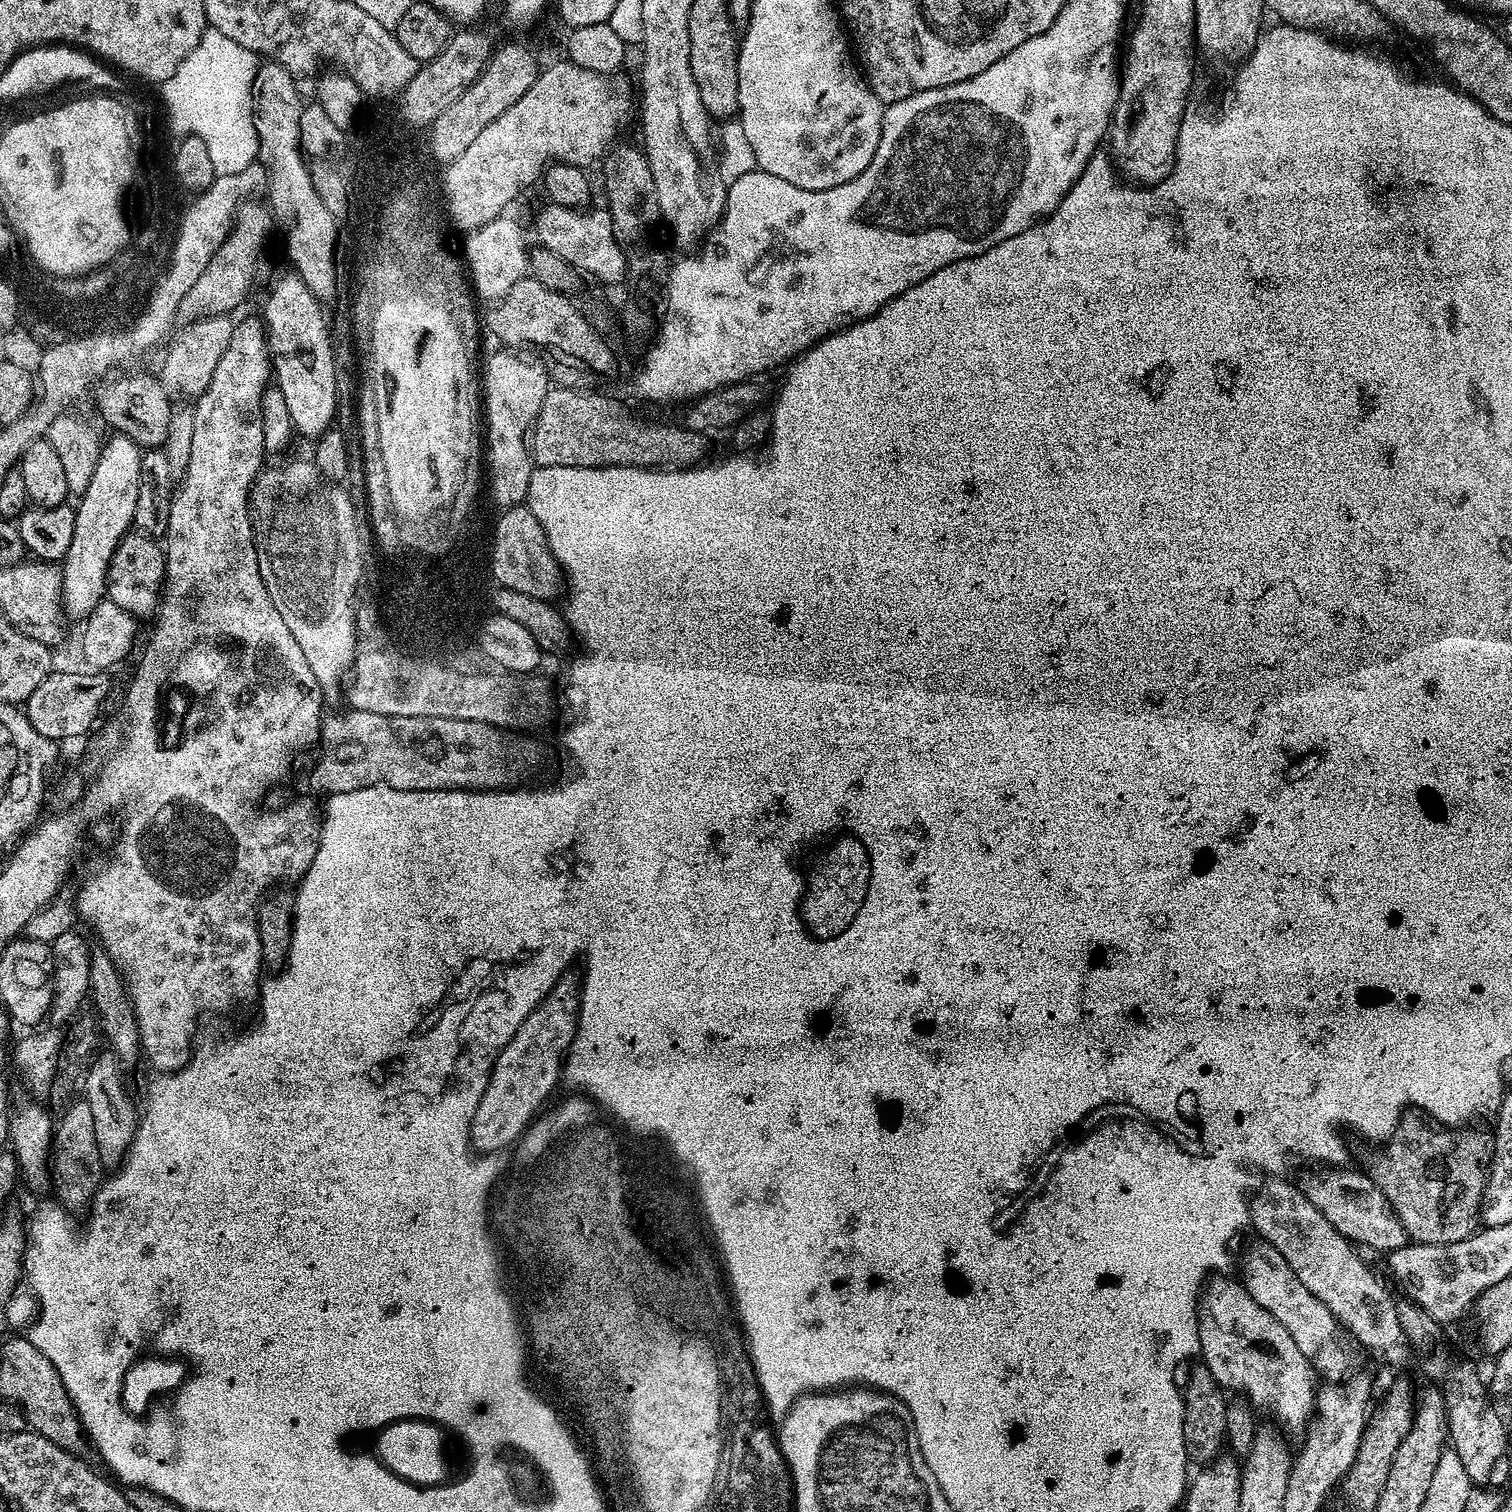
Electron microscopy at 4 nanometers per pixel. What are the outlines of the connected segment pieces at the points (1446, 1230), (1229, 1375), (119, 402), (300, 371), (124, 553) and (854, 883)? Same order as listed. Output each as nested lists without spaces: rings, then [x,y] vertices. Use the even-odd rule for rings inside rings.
[[[1405,1115],[1396,1128],[1396,1133],[1383,1145],[1384,1153],[1370,1169],[1372,1181],[1386,1194],[1394,1214],[1417,1244],[1450,1244],[1462,1242],[1475,1236],[1482,1224],[1484,1190],[1488,1187],[1488,1170],[1492,1167],[1494,1140],[1484,1132],[1472,1130],[1454,1131],[1447,1126],[1437,1126],[1423,1115]]]
[[[1214,1280],[1203,1293],[1200,1309],[1203,1367],[1210,1370],[1221,1388],[1244,1397],[1256,1410],[1265,1408],[1272,1412],[1286,1431],[1303,1433],[1316,1410],[1318,1373],[1311,1360],[1298,1350],[1298,1342],[1290,1338],[1290,1330],[1286,1330],[1270,1310],[1262,1310],[1262,1306],[1254,1302],[1243,1283]]]
[[[132,374],[114,378],[102,383],[96,390],[96,406],[101,418],[112,430],[128,432],[136,444],[142,448],[158,448],[163,445],[168,434],[171,416],[170,394],[155,375]],[[138,424],[141,428],[128,429]]]
[[[288,270],[272,284],[264,300],[262,323],[268,334],[268,355],[272,361],[274,384],[286,397],[293,429],[304,436],[319,438],[333,427],[336,416],[336,356],[332,353],[332,336],[328,333],[328,320],[324,317],[321,301],[308,289],[306,282],[295,271]]]
[[[137,530],[123,536],[108,560],[106,596],[132,617],[141,618],[157,611],[162,600],[162,589],[166,579],[166,552],[157,541]]]
[[[844,834],[837,840],[840,841],[830,845],[821,854],[820,861],[812,868],[812,873],[807,873],[804,899],[798,909],[809,933],[822,940],[842,934],[842,930],[850,926],[870,886],[870,858],[860,839]]]

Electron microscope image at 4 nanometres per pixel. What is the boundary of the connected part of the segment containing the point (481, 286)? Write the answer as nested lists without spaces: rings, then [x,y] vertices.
[[[501,214],[495,220],[478,226],[473,232],[467,233],[463,239],[462,256],[470,273],[471,287],[480,300],[481,298],[490,300],[488,302],[503,300],[516,282],[529,275],[530,252],[529,249],[524,249],[524,232],[508,217],[508,214]]]

